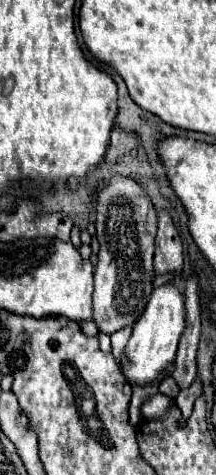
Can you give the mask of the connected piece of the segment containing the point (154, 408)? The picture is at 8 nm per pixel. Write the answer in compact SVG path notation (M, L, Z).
M157 393L157 395L153 395L153 397L149 397L149 399L143 401L143 405L141 405L143 417L147 417L147 419L151 419L151 417L161 417L161 415L169 409L171 403L173 403L171 397L167 397L167 395L163 395L163 393Z

